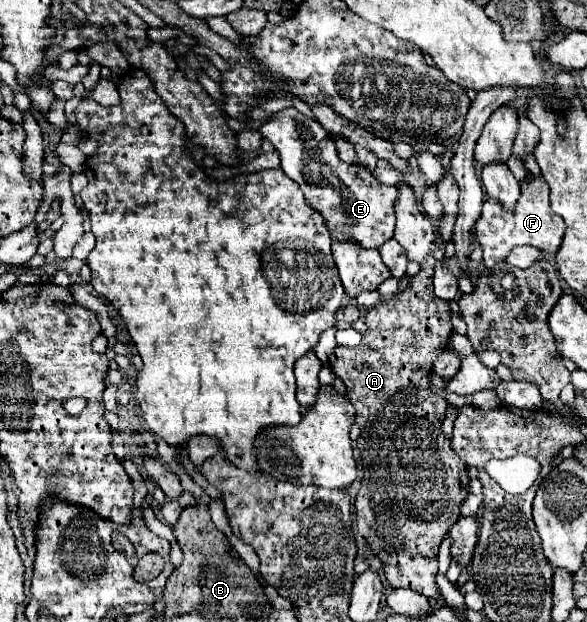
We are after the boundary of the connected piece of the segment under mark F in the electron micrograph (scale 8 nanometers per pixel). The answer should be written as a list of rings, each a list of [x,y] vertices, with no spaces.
[[[541,174],[525,176],[525,180],[521,182],[521,196],[513,212],[505,212],[505,208],[501,208],[497,200],[487,198],[483,202],[481,216],[475,224],[475,236],[477,242],[483,246],[485,266],[493,268],[497,262],[503,262],[515,246],[523,246],[523,244],[537,246],[547,254],[555,254],[561,244],[561,236],[565,234],[565,222],[557,218],[559,216],[553,214],[549,208],[549,184],[545,184],[545,178]]]

